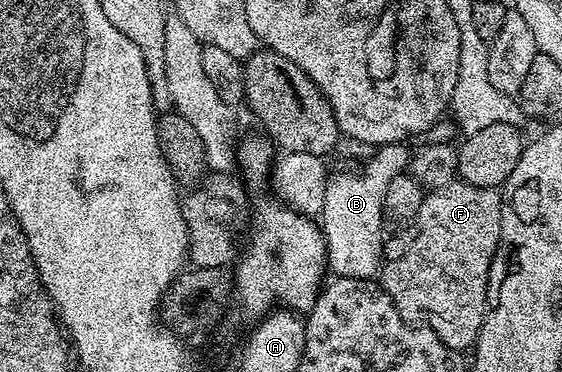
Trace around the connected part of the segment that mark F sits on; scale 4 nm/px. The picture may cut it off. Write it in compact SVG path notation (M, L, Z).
M458 178L453 183L443 186L442 188L434 188L425 192L423 202L419 206L419 214L417 215L417 226L413 233L413 241L398 260L385 260L383 267L379 272L379 283L384 288L387 295L391 298L391 302L395 302L395 310L399 310L402 318L409 321L410 324L424 326L430 328L436 336L443 341L449 348L458 350L469 350L476 345L477 335L481 329L481 323L485 321L485 310L491 295L491 285L489 283L489 271L491 270L491 262L493 255L497 249L499 242L499 234L501 233L501 194L498 189L484 188L483 186L471 186L466 184L464 180Z

